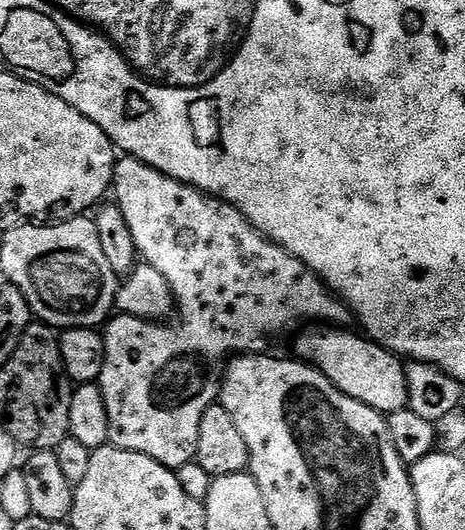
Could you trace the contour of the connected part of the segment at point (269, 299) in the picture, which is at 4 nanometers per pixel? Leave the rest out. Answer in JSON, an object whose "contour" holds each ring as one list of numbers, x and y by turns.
{"contour":[[123,157,115,164,113,173,113,201,121,209,125,217,125,225,129,225,129,233,133,233,133,241,138,251,138,258,144,263,153,265,165,281,169,281,171,293,177,304,177,315,179,311,179,324,176,327,163,327,162,322,138,319,132,315,116,314,106,324,103,344,105,345,105,365,100,373,97,385,103,391,105,409,109,417,109,443,112,447,120,447,133,453,145,453,145,457,153,457,161,465,172,469,178,469,181,465,192,462,197,453,197,433,201,429,201,417,205,417,205,409,209,409,220,398,221,395,221,371,215,368,219,362,230,360,244,353,263,353,268,350,267,338,270,335,279,335,286,327,295,327,302,319,316,319,319,325,343,325,349,319,349,308,319,276,313,274,293,253,286,251,281,245,277,245,272,239,267,239,259,232,250,221,242,215,233,205,225,201,215,199,204,191,198,191,188,183,177,181,157,169,147,167,145,161]]}

